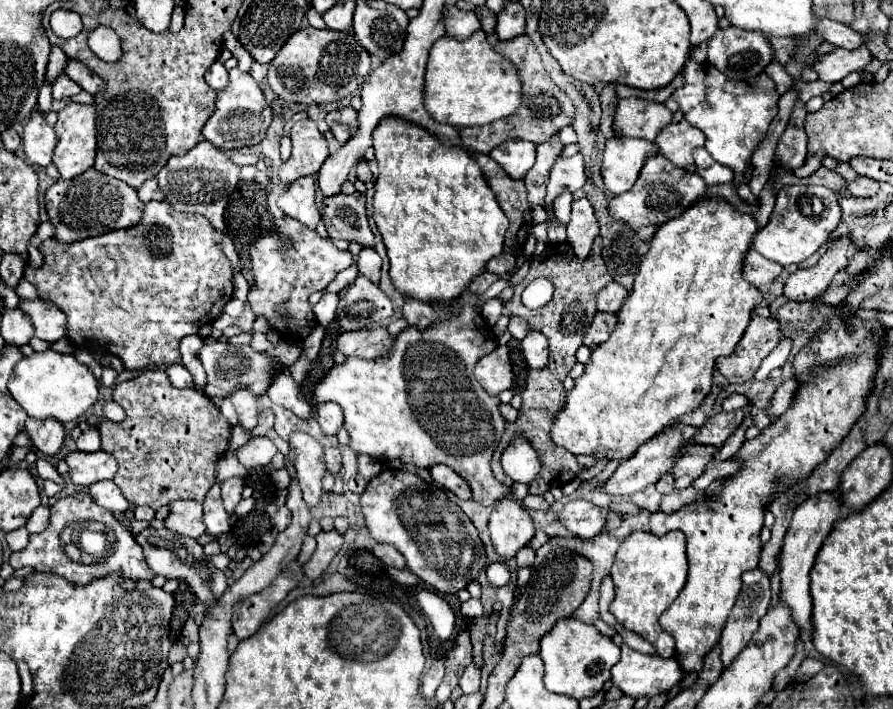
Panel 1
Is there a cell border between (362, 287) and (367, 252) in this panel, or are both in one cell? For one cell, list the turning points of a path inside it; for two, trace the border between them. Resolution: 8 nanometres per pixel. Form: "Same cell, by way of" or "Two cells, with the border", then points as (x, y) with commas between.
Two cells, with the border (359, 274), (365, 275), (366, 277), (368, 277), (368, 279), (370, 279), (370, 281), (372, 281), (372, 283), (378, 284)

